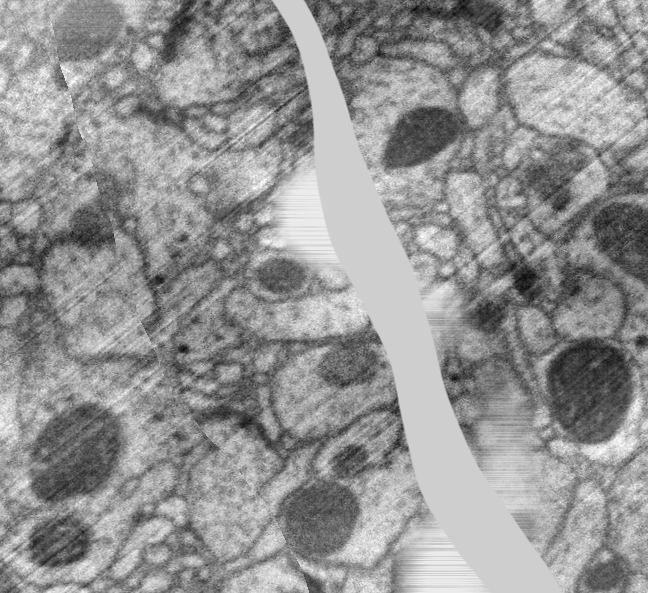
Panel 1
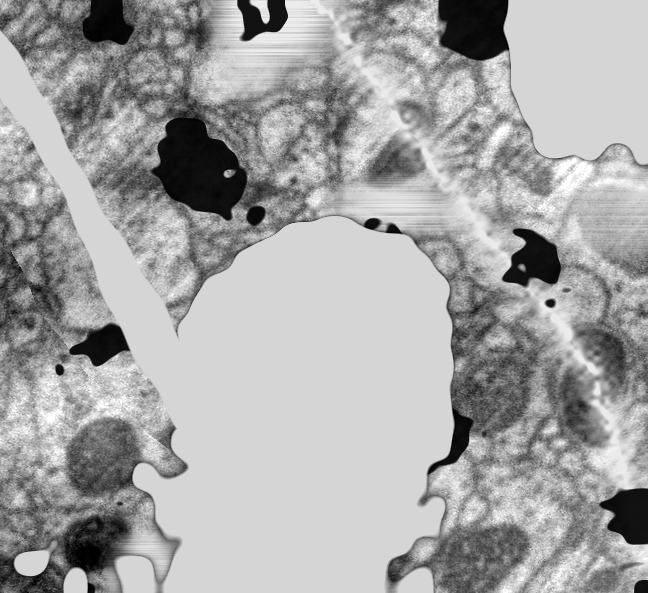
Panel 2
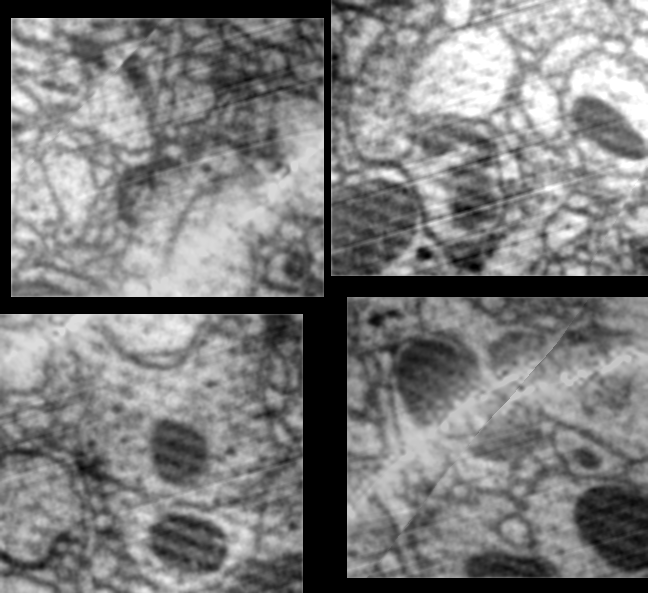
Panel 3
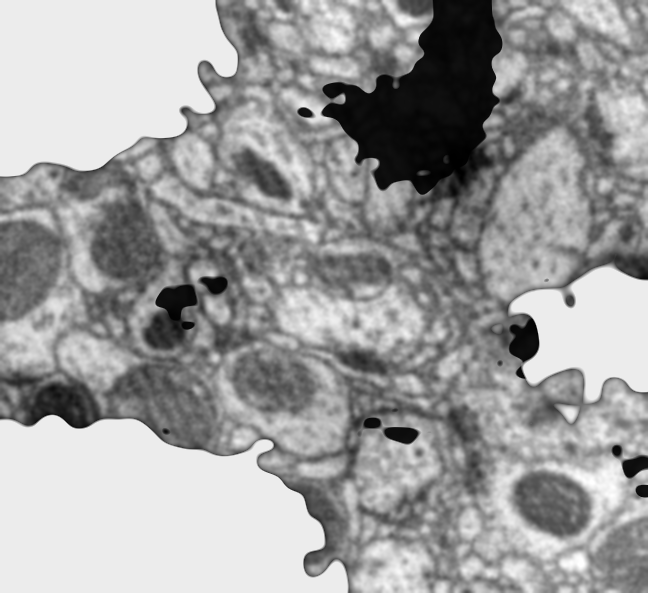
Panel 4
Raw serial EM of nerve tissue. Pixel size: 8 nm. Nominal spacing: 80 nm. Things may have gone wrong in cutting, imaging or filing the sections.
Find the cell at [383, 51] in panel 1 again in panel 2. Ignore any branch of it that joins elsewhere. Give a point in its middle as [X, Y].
[408, 43]

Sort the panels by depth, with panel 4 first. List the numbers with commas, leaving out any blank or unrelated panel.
4, 3, 2, 1

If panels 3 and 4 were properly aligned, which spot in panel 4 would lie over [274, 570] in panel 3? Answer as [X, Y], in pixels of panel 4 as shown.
[641, 532]

